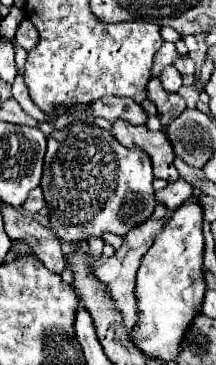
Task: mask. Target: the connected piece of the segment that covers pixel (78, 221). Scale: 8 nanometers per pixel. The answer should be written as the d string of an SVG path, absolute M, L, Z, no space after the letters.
M72 122L66 128L54 130L48 136L48 152L44 158L44 174L40 188L46 200L50 228L60 240L68 244L80 244L90 236L102 238L104 232L126 236L130 228L146 222L156 206L152 180L152 162L144 150L140 150L138 146L122 146L108 130L102 130L94 124Z

